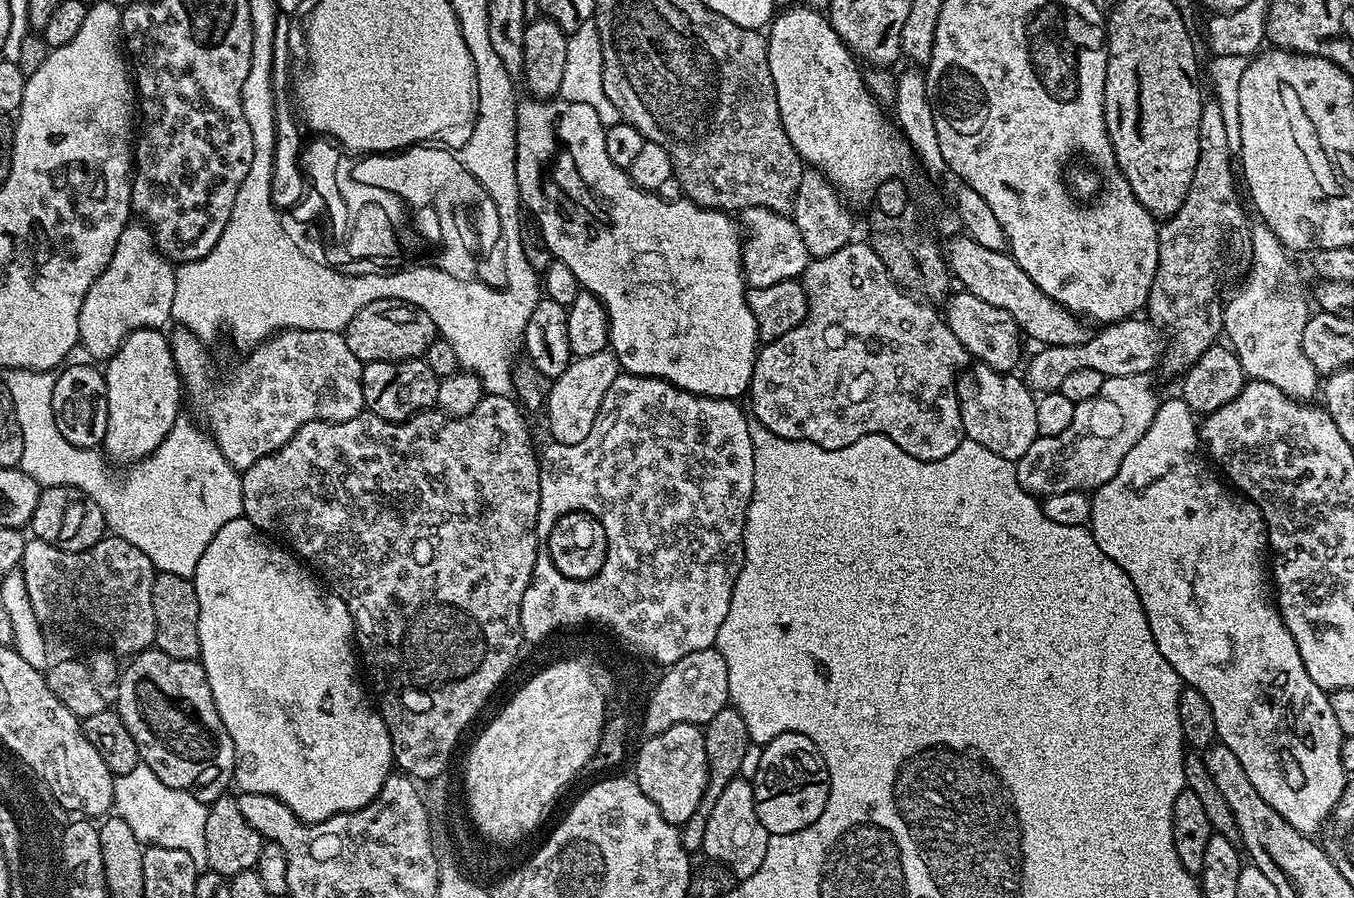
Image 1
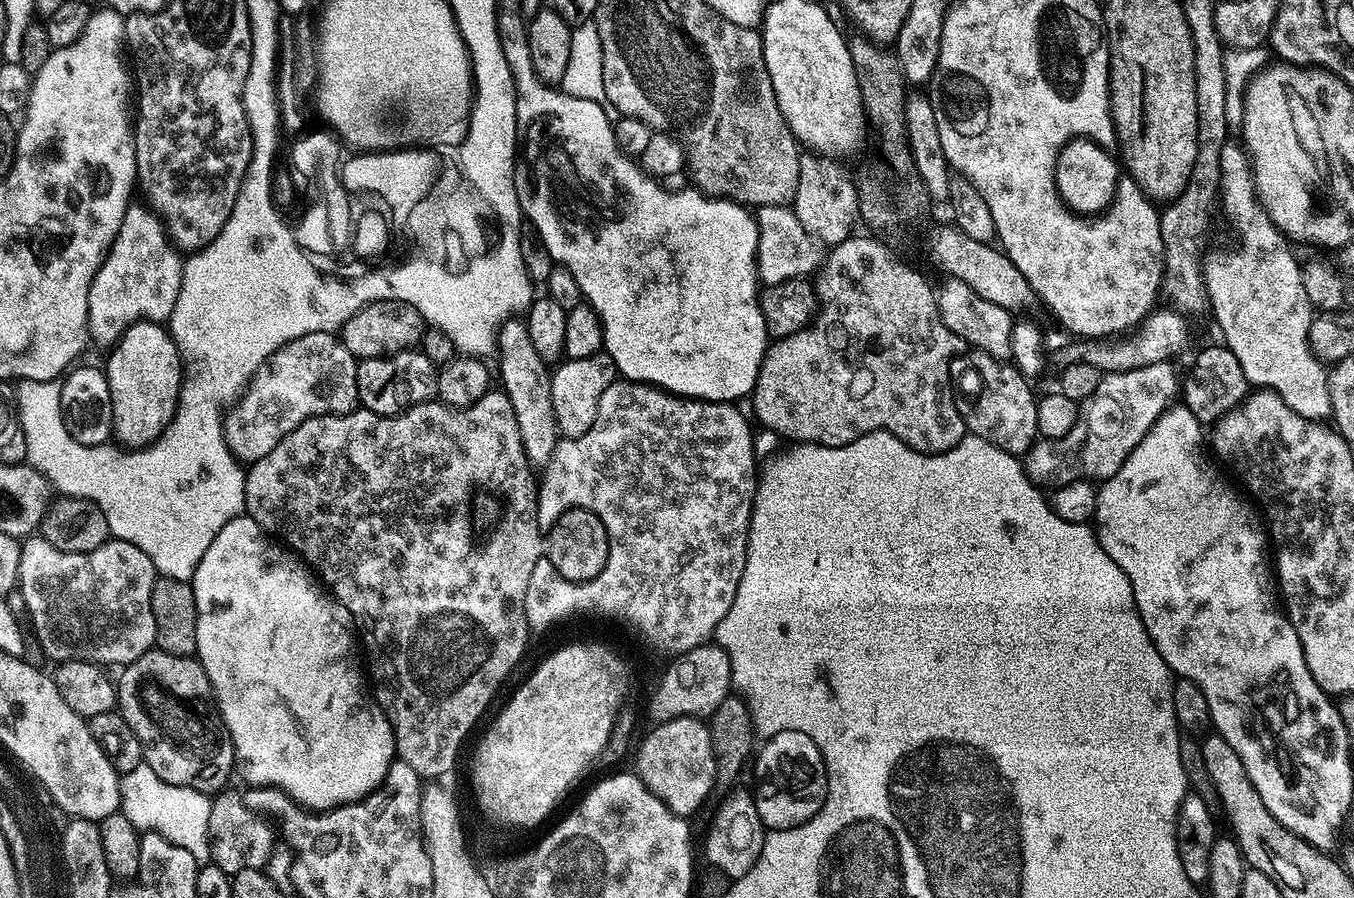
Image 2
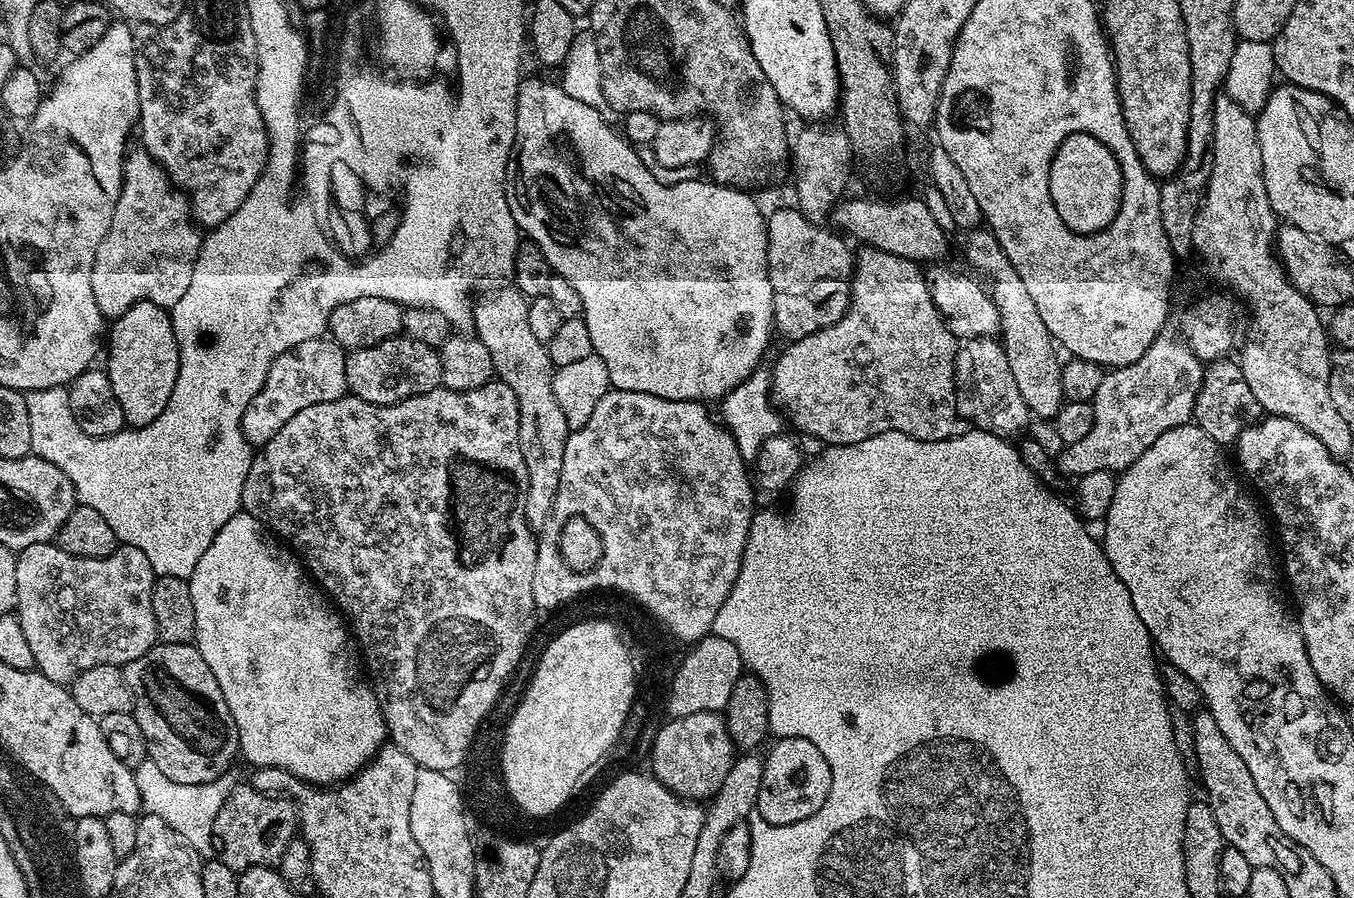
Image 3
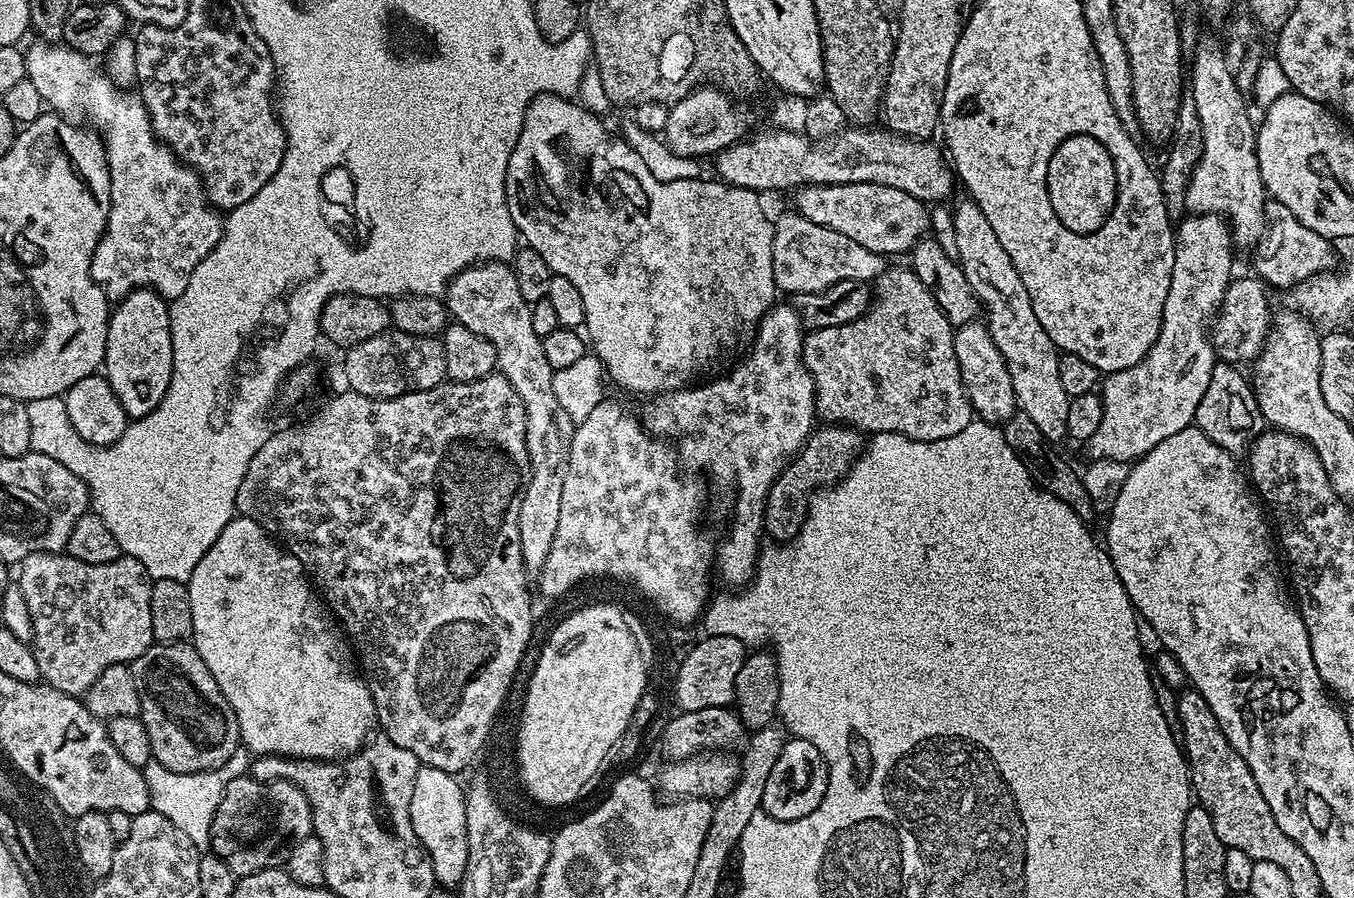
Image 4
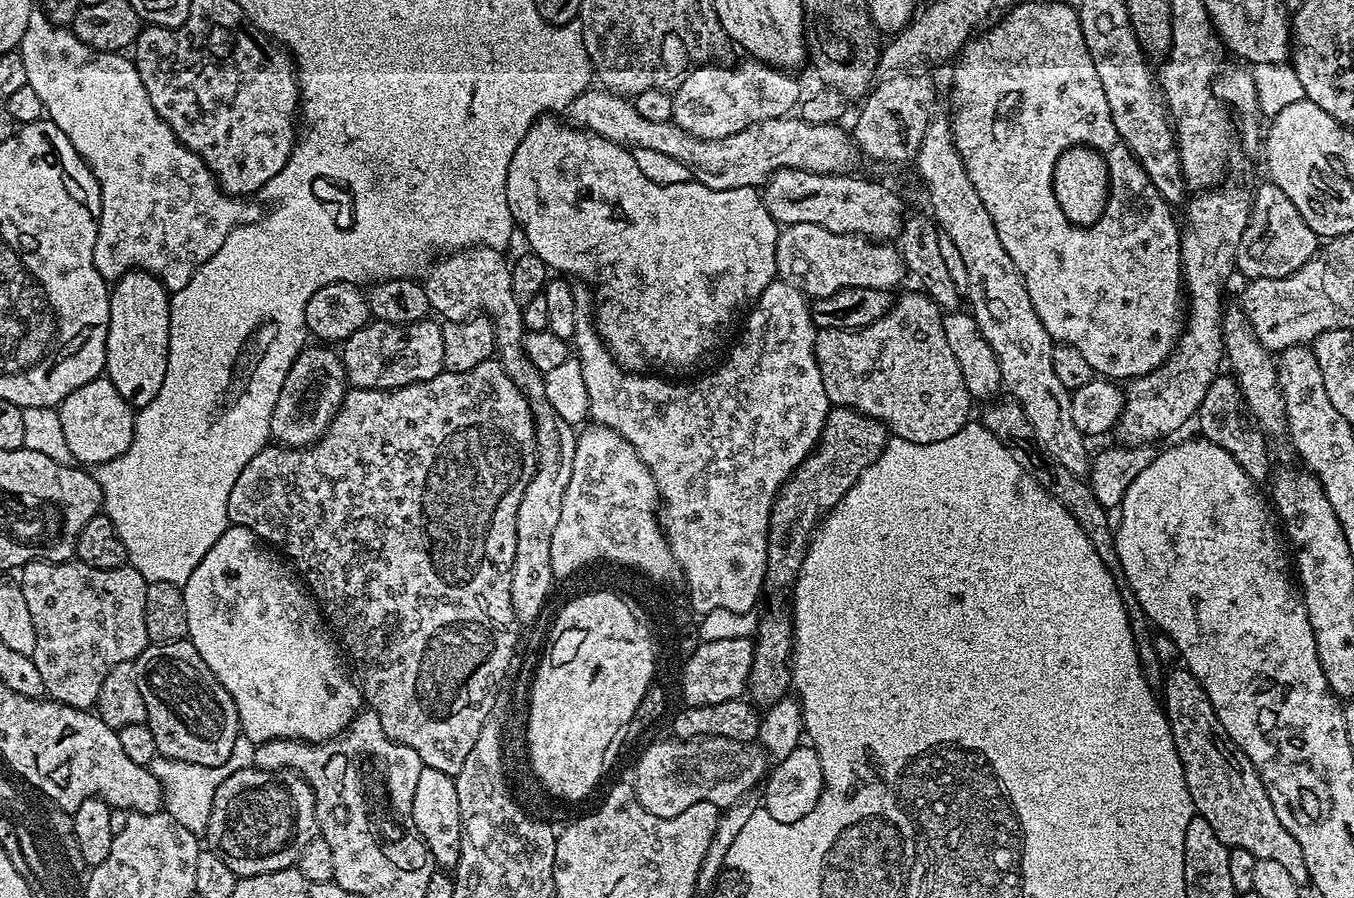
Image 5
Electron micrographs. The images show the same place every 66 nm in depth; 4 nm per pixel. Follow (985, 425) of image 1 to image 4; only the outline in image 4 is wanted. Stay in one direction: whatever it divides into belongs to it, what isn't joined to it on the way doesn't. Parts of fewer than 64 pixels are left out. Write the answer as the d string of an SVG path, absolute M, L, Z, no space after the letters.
M975 319L968 324L959 325L954 332L954 350L958 358L960 377L964 383L964 393L972 403L973 413L983 423L997 426L1015 416L1018 405L1014 394L1014 382L1010 382L1010 370L1006 370L1006 362L998 346L994 346L994 338L987 323Z

